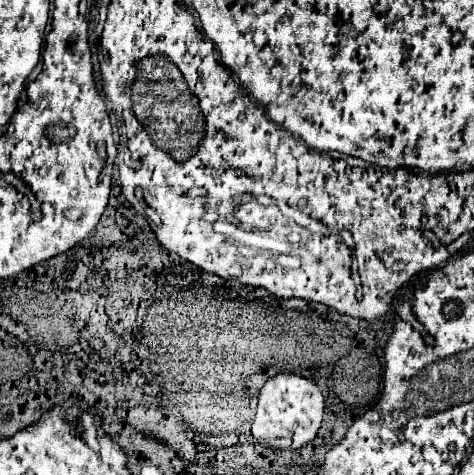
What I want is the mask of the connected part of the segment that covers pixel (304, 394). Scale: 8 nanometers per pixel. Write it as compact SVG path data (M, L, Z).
M276 374L266 380L258 394L258 408L252 422L252 436L266 446L272 446L286 438L290 440L290 448L302 448L312 442L320 430L324 416L324 394L316 386L316 382L300 376L300 374Z

